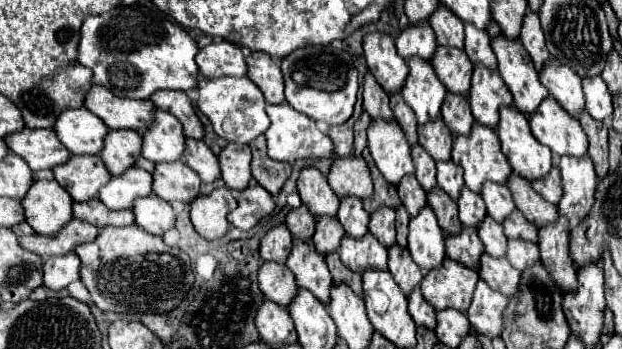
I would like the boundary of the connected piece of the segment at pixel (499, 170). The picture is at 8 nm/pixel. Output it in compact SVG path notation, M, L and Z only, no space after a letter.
M474 123L468 135L456 135L452 145L452 161L464 167L464 183L480 193L484 181L494 181L504 185L506 177L512 173L504 153L498 145L498 135L494 129Z

